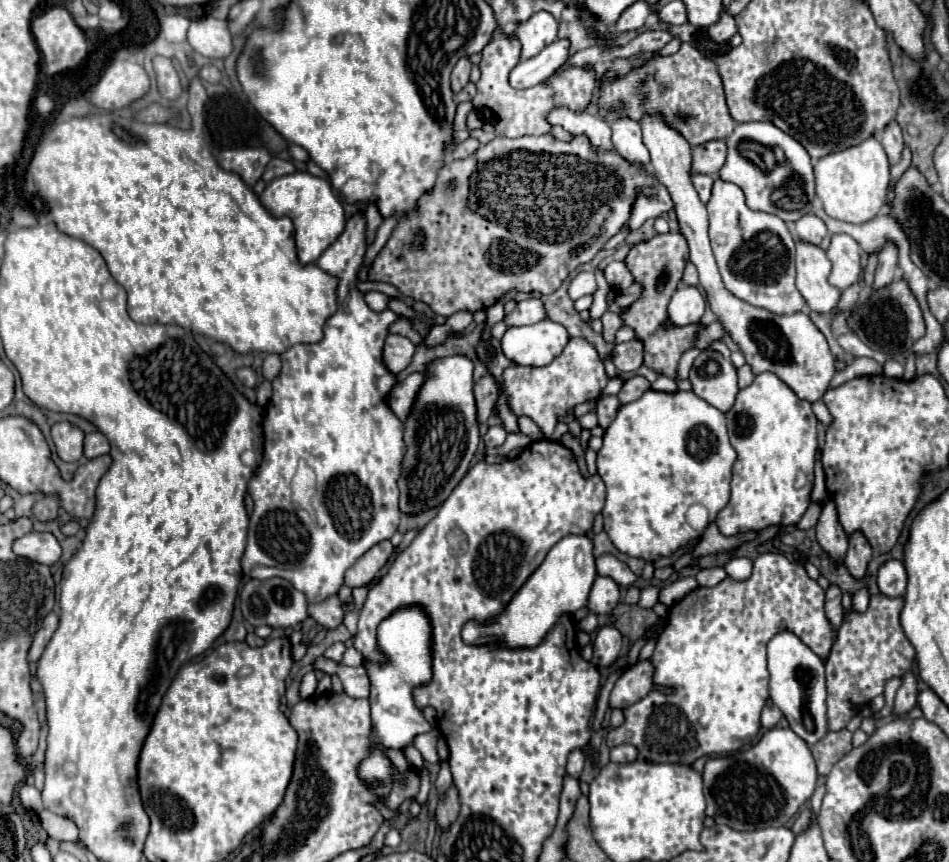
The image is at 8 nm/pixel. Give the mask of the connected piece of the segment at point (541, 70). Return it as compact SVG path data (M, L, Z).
M556 40L540 54L528 58L526 62L518 62L510 72L510 86L524 90L544 82L568 60L568 46L568 40Z

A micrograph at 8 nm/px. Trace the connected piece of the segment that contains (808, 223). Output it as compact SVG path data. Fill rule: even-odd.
M806 214L806 216L802 216L802 220L796 220L794 232L804 242L820 244L822 238L828 234L828 228L816 214Z

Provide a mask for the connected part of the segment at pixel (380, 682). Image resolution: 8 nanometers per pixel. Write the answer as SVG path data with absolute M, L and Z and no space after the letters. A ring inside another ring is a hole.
M402 608L396 610L392 616L388 616L380 626L378 626L378 646L380 650L390 658L388 664L374 664L370 660L364 662L364 666L368 668L370 674L370 706L372 706L372 754L360 764L360 778L364 778L366 782L374 782L380 780L382 786L378 786L374 792L384 796L390 790L390 776L392 776L392 762L380 754L378 750L378 742L386 748L398 748L402 750L404 746L412 744L412 738L424 732L432 730L432 724L424 720L422 712L414 706L414 698L412 698L412 688L424 682L430 682L432 678L432 656L430 656L430 638L432 638L432 630L430 630L430 622L426 618L426 614L420 608Z

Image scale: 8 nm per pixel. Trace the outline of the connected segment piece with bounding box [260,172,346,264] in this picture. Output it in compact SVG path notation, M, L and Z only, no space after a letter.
M294 172L272 180L262 192L260 200L274 216L290 216L290 220L294 222L296 250L302 264L314 264L318 256L322 256L322 252L338 238L346 224L342 202L334 194L330 182L308 172Z

